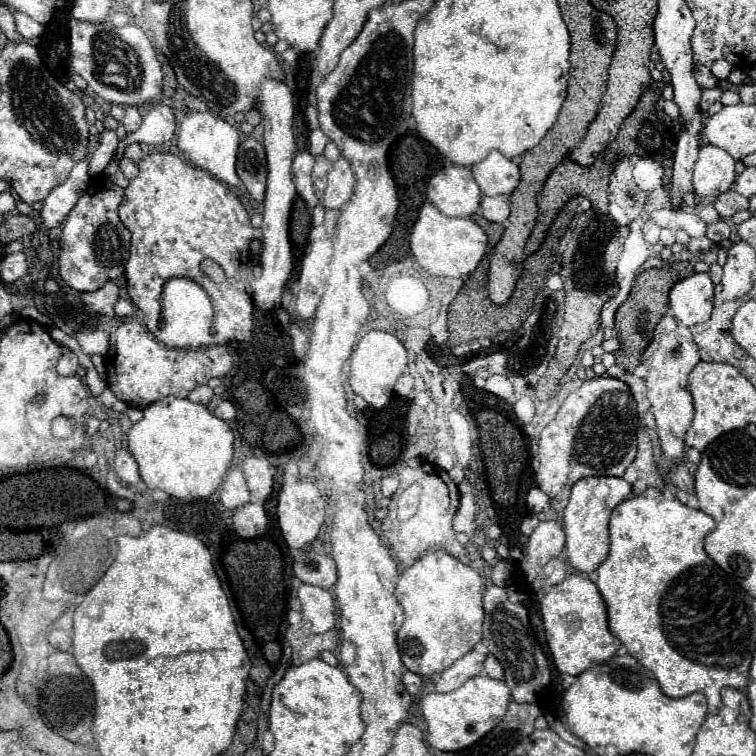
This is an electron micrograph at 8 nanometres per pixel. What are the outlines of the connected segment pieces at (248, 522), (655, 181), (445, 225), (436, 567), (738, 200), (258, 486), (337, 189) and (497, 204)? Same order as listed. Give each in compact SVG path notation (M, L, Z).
M246 503L234 511L234 529L240 537L258 537L266 533L268 517L262 505Z
M642 157L634 165L634 181L644 191L654 191L662 185L662 167L652 157Z
M430 201L420 209L418 221L412 227L410 249L414 259L430 275L438 277L464 277L470 275L486 251L486 233L470 217L446 217Z
M458 542L458 547L462 547L462 553L460 553L460 557L458 555L454 555L454 553L450 553L450 551L430 551L430 553L426 553L426 555L422 555L414 565L410 565L402 575L400 575L400 579L398 579L398 585L396 585L396 591L394 591L394 597L396 597L396 601L402 605L403 613L406 614L406 618L404 621L404 625L400 627L400 631L398 631L398 647L400 647L400 655L402 655L402 663L404 663L404 667L408 669L408 671L412 671L412 673L416 673L416 675L422 675L422 677L430 677L430 675L440 675L446 667L450 667L456 659L460 659L464 653L468 653L476 643L480 643L482 641L482 625L484 623L484 607L482 606L482 589L484 589L484 583L482 583L482 577L480 577L480 572L485 568L485 561L482 559L480 552L477 552L477 563L472 563L467 554L467 546L462 546Z
M728 189L726 193L720 193L720 195L716 197L714 207L716 207L716 211L718 211L718 215L720 215L722 219L728 219L728 217L732 217L736 211L748 209L748 199L746 199L744 195L740 195L738 191Z
M248 457L242 465L252 497L266 499L272 491L272 465L264 457Z
M340 157L334 161L332 171L328 173L328 187L324 191L324 207L326 209L342 209L354 193L354 173L350 169L350 163Z
M482 195L482 203L480 203L480 213L494 223L504 223L508 219L508 211L510 211L510 197L488 197Z

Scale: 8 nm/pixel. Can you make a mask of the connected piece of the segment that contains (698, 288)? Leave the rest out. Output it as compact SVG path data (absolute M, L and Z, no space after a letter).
M692 273L670 291L670 315L682 325L704 323L714 307L714 283L708 273Z

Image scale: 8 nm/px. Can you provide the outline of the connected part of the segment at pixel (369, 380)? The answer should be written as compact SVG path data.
M372 329L356 343L356 347L352 351L350 373L348 373L350 375L350 387L356 395L360 395L372 407L382 409L390 401L394 383L402 375L404 369L406 369L406 349L404 349L402 341L388 331Z

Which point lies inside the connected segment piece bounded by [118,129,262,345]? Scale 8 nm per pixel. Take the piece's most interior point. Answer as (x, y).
(179, 215)

